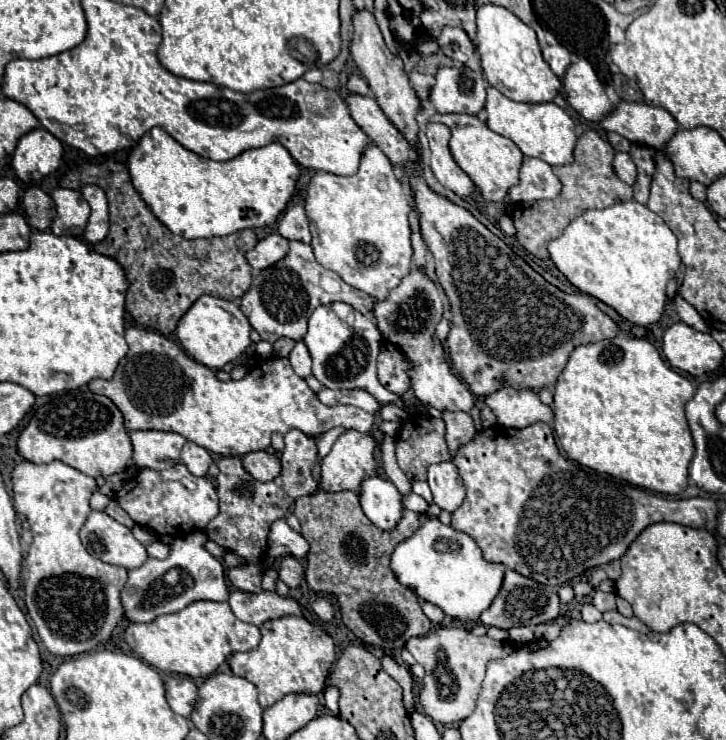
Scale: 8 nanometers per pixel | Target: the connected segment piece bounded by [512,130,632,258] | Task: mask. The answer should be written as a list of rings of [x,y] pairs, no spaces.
[[[588,130],[586,134],[582,134],[576,142],[574,162],[554,168],[554,174],[562,182],[562,192],[558,194],[558,198],[534,202],[528,208],[514,206],[512,220],[514,220],[518,242],[534,256],[548,258],[548,250],[546,250],[548,242],[558,238],[564,232],[564,228],[568,226],[568,222],[572,222],[584,210],[608,208],[616,202],[632,200],[632,186],[628,186],[626,182],[620,182],[620,178],[616,178],[614,168],[612,168],[612,158],[614,158],[614,148],[610,146],[608,140],[604,140],[594,130]]]

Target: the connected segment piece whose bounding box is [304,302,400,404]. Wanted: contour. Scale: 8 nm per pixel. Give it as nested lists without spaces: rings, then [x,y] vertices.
[[[332,302],[326,306],[318,306],[308,320],[308,334],[304,336],[304,344],[312,356],[312,374],[332,390],[350,390],[362,388],[378,398],[380,404],[398,402],[400,396],[388,392],[376,378],[376,358],[382,346],[382,334],[376,324],[354,310],[344,302]]]

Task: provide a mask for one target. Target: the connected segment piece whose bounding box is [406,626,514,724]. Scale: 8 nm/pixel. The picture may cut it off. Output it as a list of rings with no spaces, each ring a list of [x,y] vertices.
[[[436,628],[426,636],[412,638],[406,648],[424,666],[426,676],[422,680],[420,704],[424,712],[440,724],[452,724],[468,718],[476,708],[476,698],[484,680],[486,664],[496,658],[506,658],[514,646],[510,640],[492,640],[488,636],[472,636],[466,628]]]

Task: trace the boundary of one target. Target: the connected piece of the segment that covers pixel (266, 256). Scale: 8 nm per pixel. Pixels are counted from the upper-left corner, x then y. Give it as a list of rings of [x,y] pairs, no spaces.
[[[270,234],[260,240],[250,252],[246,252],[246,260],[254,270],[264,270],[288,254],[288,240],[280,234]]]

